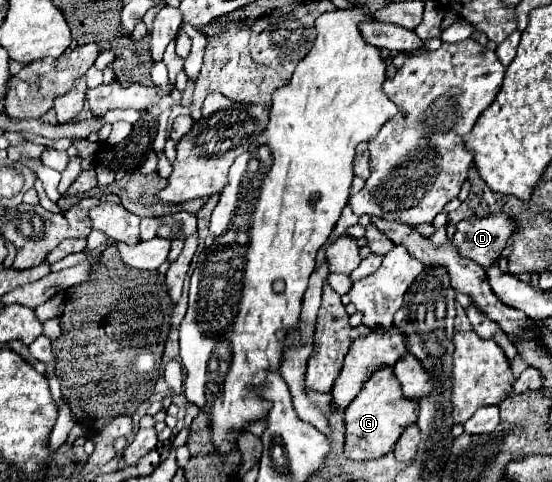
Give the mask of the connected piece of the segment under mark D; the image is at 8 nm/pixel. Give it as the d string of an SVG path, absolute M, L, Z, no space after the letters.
M505 214L461 220L457 224L453 244L461 250L461 256L487 268L497 262L507 238L513 234L511 230L513 220Z

